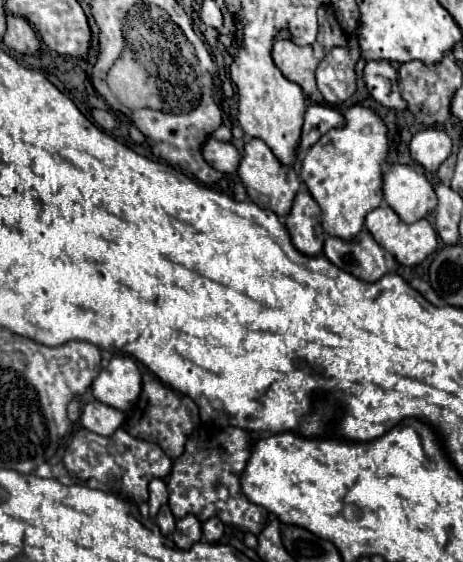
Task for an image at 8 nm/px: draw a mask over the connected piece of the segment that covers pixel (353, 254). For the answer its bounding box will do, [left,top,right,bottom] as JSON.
[324,230,398,282]

